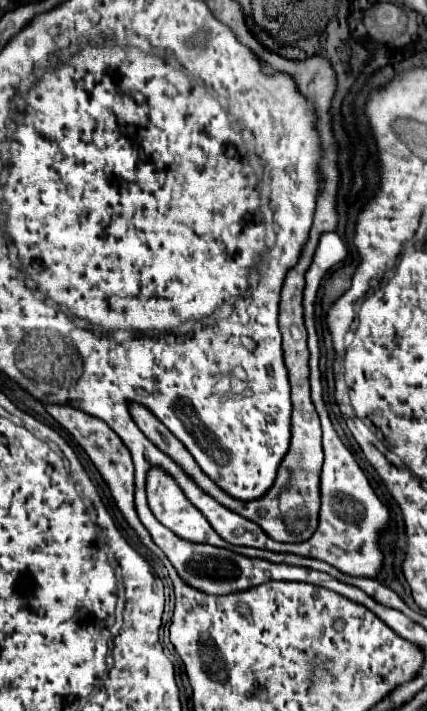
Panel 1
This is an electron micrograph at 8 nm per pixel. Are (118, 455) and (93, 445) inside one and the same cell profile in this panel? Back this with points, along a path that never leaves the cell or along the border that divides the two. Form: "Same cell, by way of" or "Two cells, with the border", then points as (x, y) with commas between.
Same cell, by way of (106, 456)

